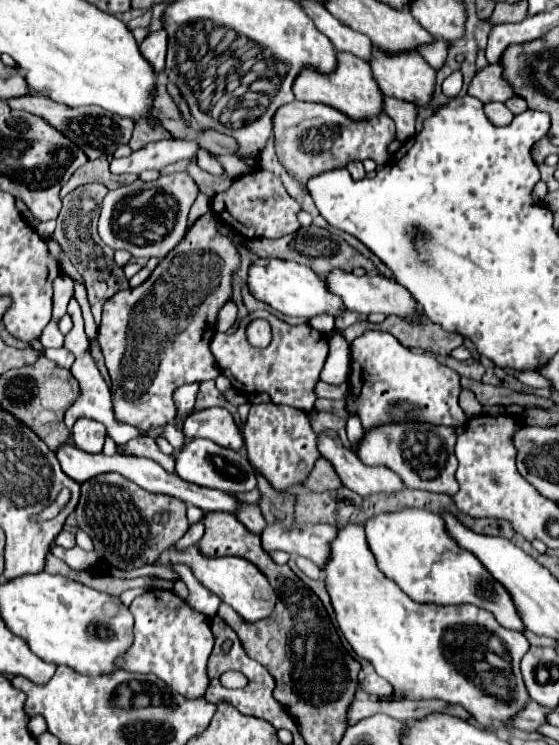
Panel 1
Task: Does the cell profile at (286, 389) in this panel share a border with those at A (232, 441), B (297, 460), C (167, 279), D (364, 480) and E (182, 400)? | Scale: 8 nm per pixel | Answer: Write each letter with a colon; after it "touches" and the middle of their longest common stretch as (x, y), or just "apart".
A: apart
B: touches (291, 407)
C: touches (213, 354)
D: apart
E: apart

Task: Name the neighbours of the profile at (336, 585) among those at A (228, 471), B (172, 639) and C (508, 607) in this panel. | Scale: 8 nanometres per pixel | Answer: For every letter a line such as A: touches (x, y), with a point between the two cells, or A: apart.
A: apart
B: apart
C: touches (432, 603)

